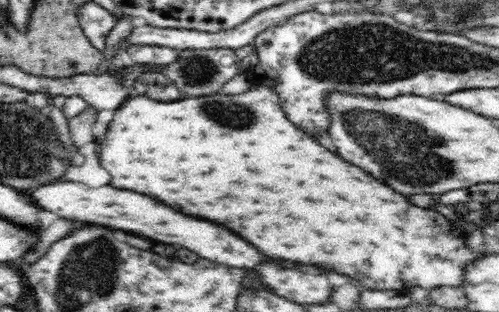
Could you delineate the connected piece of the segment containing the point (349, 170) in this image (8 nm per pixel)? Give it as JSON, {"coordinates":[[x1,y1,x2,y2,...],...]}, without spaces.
{"coordinates":[[251,85,247,92,235,96,224,95,220,92,178,99,178,102,156,102,146,95,132,94,114,110,112,122,108,126,108,132,102,140,102,144,100,144,98,156,100,156,102,168,106,168,110,172,110,176,112,176,110,184,114,188,134,190,138,194,152,196,152,198,172,206,174,210,178,210,186,216,194,216,194,218,202,218,202,220,210,220,210,222,216,222,220,226,226,226,228,230,236,232,238,236,248,240,252,246,256,246,260,252,264,252,272,258,292,260,292,262,300,262,300,264,316,264,316,266,328,268,332,272,338,272,342,276,350,276,350,278,362,282,364,286,368,286,370,290,406,290,406,286,422,286,422,288,462,286,466,265,479,256,466,248,465,238,456,238,454,234,450,234,450,224,442,214,410,204,404,194,394,192,392,188,384,186,376,178,370,178,370,174,366,174,364,170,350,166,340,156,322,148,316,140,312,140,308,134,304,134,292,122,288,122,288,118,284,114,285,111,281,109,278,93,272,87,262,85]]}

